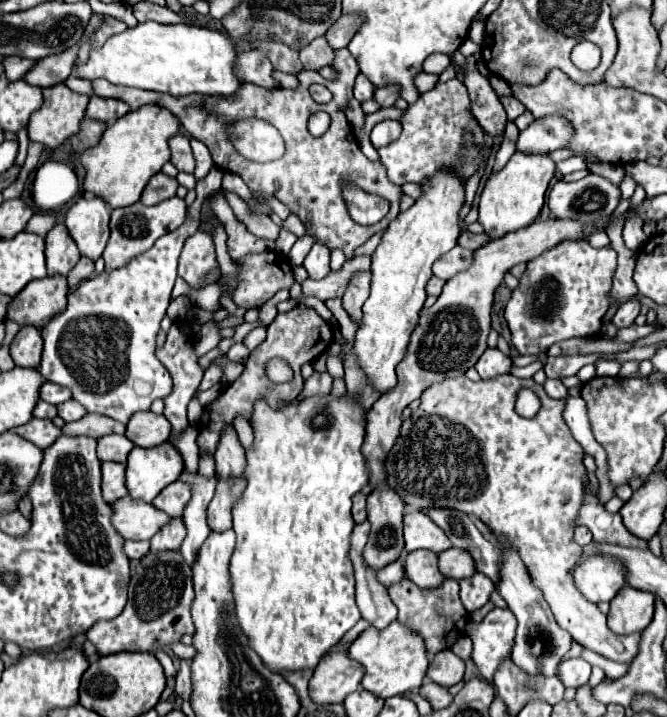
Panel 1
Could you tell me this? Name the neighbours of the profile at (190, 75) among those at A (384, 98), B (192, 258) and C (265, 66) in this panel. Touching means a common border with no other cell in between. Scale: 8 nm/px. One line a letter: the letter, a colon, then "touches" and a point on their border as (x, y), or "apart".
A: apart
B: apart
C: touches (237, 71)

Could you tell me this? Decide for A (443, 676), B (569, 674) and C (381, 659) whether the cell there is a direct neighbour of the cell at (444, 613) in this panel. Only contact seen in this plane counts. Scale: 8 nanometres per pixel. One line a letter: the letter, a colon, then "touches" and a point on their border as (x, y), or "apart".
A: touches (440, 651)
B: apart
C: touches (417, 634)

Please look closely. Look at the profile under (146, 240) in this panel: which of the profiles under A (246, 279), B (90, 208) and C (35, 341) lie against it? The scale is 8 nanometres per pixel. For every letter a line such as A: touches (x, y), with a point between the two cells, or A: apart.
A: apart
B: touches (109, 232)
C: apart

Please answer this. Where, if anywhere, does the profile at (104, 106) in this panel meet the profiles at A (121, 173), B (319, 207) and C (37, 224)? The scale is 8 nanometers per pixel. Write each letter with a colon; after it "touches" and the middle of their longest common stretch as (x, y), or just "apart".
A: touches (118, 118)
B: touches (113, 98)
C: apart

